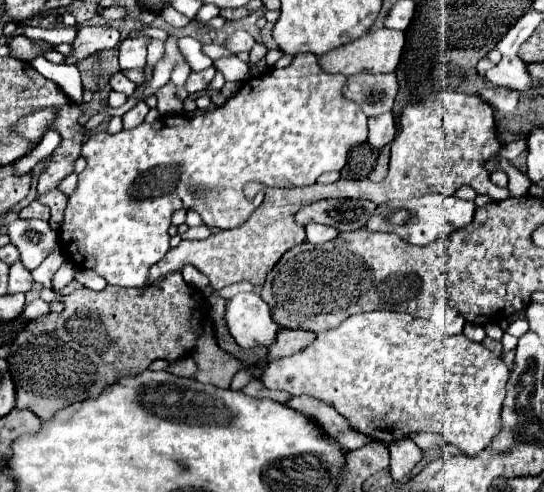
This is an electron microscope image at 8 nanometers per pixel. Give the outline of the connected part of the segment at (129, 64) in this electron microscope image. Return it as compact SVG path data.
M147 36L135 38L135 40L125 40L119 46L119 62L121 70L131 70L131 68L143 68L145 66L145 52L147 52Z

